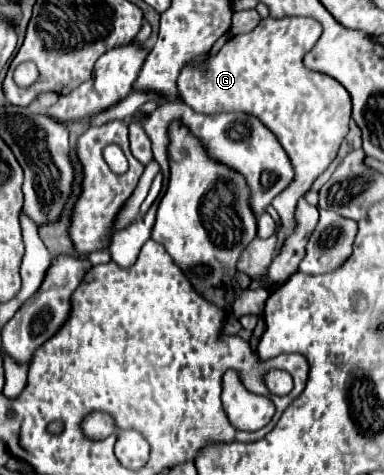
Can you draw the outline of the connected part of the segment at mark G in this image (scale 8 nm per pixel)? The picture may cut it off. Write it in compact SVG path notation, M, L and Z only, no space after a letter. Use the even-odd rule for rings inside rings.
M265 18L251 32L233 36L213 58L209 58L205 68L183 68L179 76L181 98L195 112L203 112L203 114L231 112L231 110L247 112L257 116L279 138L281 146L289 154L291 164L295 168L295 180L273 200L273 206L281 216L283 228L287 230L295 226L293 212L297 200L311 188L315 178L327 170L327 166L337 156L339 144L349 132L351 96L347 94L345 86L323 72L309 70L303 64L303 56L317 44L321 32L323 32L321 24L313 18L281 18L281 20Z

